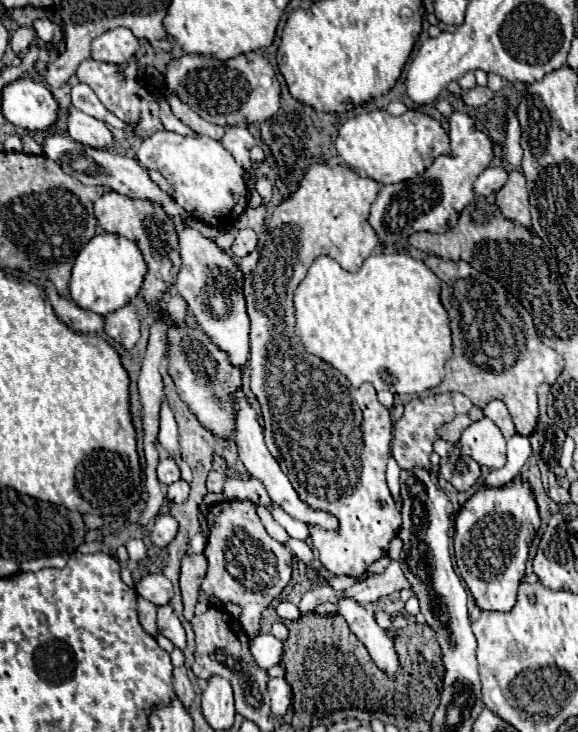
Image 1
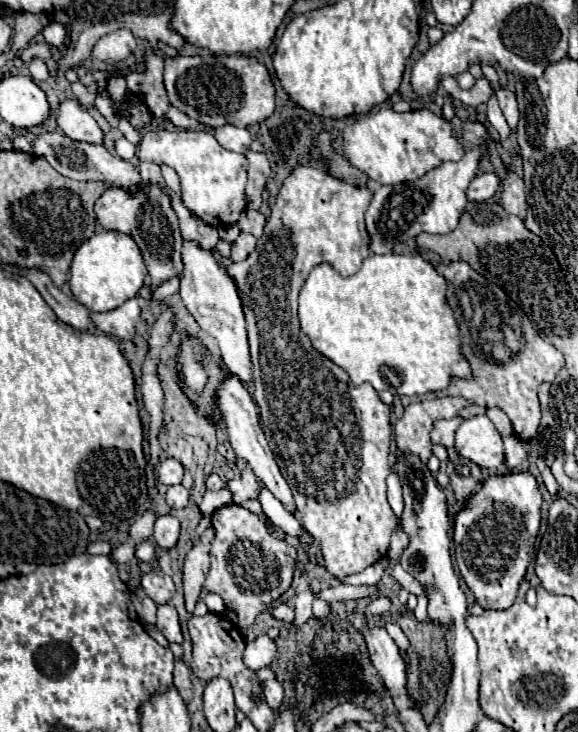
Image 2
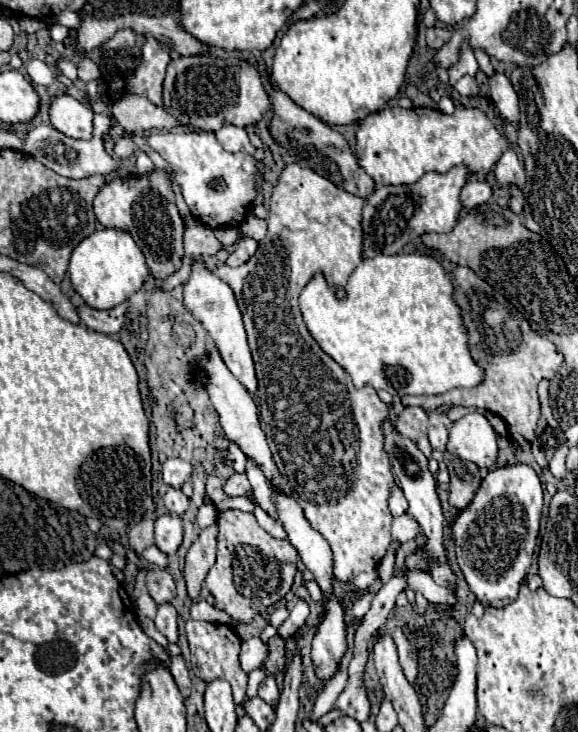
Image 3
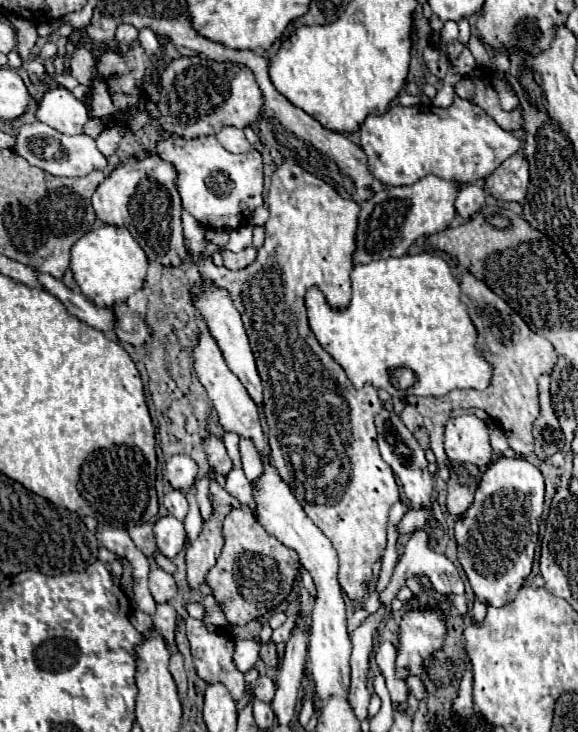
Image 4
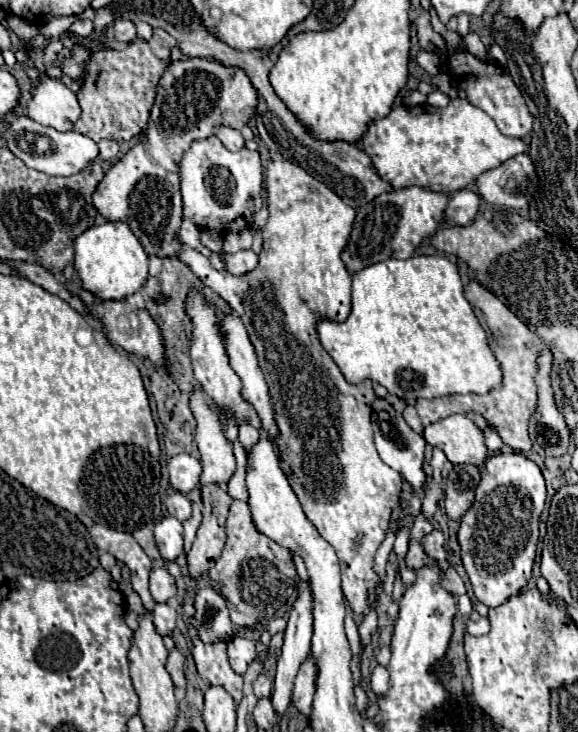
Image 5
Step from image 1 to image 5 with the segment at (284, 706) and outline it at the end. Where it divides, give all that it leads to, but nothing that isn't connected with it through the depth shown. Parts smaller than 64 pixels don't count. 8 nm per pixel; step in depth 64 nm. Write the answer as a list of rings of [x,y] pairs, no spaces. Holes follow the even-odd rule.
[[[260,674],[256,678],[256,682],[254,682],[254,692],[256,692],[258,698],[270,698],[270,694],[272,694],[272,680],[266,678],[264,674]]]

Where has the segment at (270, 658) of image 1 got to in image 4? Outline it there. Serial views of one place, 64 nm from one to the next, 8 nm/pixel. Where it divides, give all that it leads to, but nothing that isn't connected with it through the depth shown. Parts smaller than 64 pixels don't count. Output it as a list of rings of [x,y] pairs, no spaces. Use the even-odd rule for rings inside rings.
[[[236,640],[236,652],[234,652],[236,668],[240,672],[248,672],[250,668],[254,668],[260,658],[258,652],[260,652],[258,640]]]

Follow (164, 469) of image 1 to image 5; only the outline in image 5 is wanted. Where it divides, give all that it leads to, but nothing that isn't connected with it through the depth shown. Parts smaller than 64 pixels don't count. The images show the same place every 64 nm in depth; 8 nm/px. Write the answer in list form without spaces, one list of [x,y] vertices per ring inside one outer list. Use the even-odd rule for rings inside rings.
[[[176,454],[168,462],[168,472],[170,472],[170,484],[182,492],[188,494],[198,486],[198,478],[202,474],[202,466],[196,458],[190,454]]]

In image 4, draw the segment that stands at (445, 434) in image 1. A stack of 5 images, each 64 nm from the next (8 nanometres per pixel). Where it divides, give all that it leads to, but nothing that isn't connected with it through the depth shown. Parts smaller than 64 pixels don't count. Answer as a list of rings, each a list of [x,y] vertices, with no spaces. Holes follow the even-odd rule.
[[[470,272],[462,274],[460,280],[460,300],[468,308],[468,316],[476,328],[478,352],[490,362],[492,366],[492,380],[486,390],[452,390],[446,396],[438,398],[420,398],[420,396],[408,396],[406,402],[412,404],[422,416],[428,430],[430,448],[436,454],[436,462],[444,462],[446,453],[444,450],[444,427],[450,418],[450,412],[454,408],[482,408],[486,410],[504,430],[508,444],[516,454],[532,454],[532,426],[538,418],[538,392],[536,392],[536,380],[540,374],[550,374],[554,364],[558,362],[558,354],[554,346],[534,334],[528,324],[500,298],[496,296],[484,282],[474,278]]]

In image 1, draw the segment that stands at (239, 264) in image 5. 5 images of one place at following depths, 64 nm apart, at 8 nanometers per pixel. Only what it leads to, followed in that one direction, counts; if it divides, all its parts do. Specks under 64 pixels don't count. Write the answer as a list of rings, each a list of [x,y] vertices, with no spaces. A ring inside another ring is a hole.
[[[244,228],[244,230],[240,230],[238,236],[236,236],[236,240],[234,240],[234,244],[232,244],[232,252],[234,252],[238,258],[242,258],[242,256],[250,254],[250,252],[256,248],[256,244],[258,244],[258,234],[256,234],[252,228]]]

